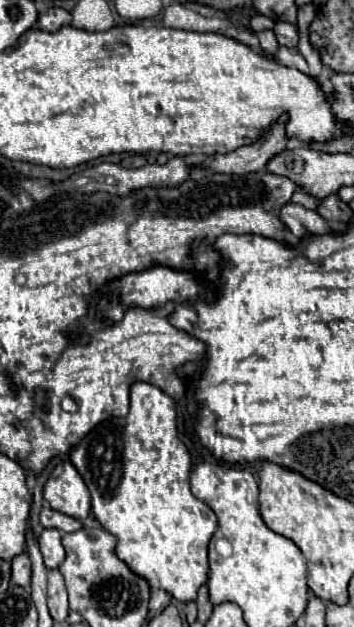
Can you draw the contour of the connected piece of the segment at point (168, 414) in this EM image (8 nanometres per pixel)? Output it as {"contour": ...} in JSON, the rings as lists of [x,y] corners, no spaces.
{"contour":[[[135,381],[129,389],[129,415],[123,419],[107,419],[103,423],[99,423],[97,427],[93,427],[83,439],[81,443],[71,451],[71,461],[73,465],[77,465],[77,471],[81,473],[81,477],[85,477],[85,483],[89,487],[91,493],[91,511],[95,515],[95,519],[101,523],[101,527],[105,527],[109,533],[113,533],[117,537],[117,557],[121,557],[121,561],[125,561],[137,575],[145,577],[151,583],[151,589],[165,589],[169,591],[175,599],[189,603],[197,599],[197,589],[207,581],[207,571],[209,571],[209,563],[207,563],[207,545],[213,537],[213,533],[217,531],[217,517],[215,513],[209,509],[209,505],[205,505],[203,501],[199,501],[191,489],[189,489],[189,473],[191,473],[191,455],[185,447],[185,443],[179,439],[179,431],[177,431],[177,411],[175,411],[175,403],[173,399],[161,391],[159,387],[145,383],[145,381]]]}

